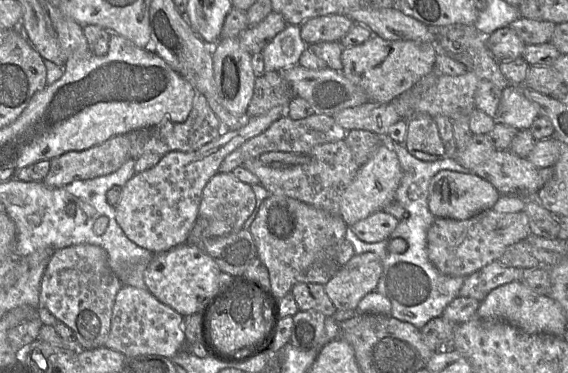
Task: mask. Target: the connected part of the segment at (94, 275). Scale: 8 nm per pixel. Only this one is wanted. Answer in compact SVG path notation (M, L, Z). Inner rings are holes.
M73 245L57 249L52 254L41 280L39 305L73 331L82 349L97 349L107 340L114 300L122 286L101 247Z

